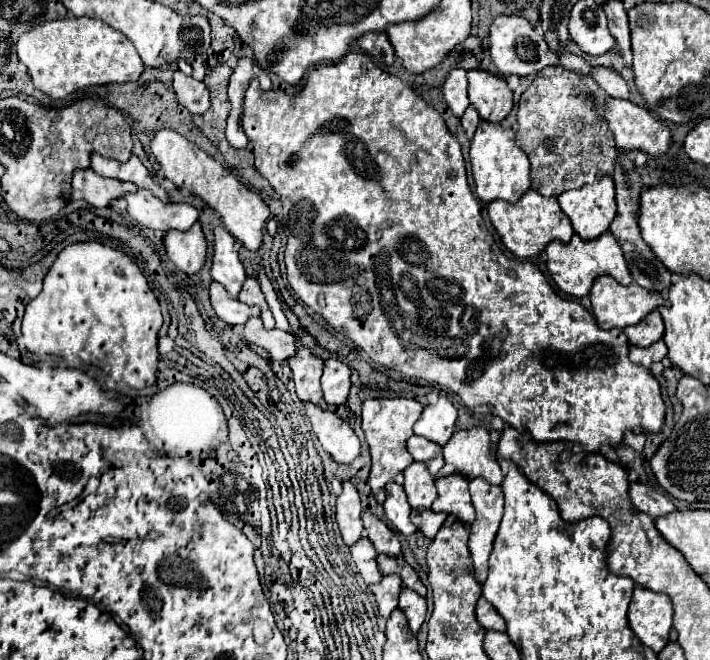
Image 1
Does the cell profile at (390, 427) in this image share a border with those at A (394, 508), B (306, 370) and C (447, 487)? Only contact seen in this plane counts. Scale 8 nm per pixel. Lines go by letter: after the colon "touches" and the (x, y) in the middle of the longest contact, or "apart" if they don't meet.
A: touches (384, 489)
B: apart
C: apart

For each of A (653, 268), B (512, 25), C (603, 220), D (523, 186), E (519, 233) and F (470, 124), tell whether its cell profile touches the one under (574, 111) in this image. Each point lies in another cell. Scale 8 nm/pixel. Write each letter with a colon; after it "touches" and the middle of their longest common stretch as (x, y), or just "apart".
A: touches (615, 163)
B: touches (565, 68)
C: touches (585, 184)
D: touches (525, 155)
E: touches (541, 193)
F: apart

